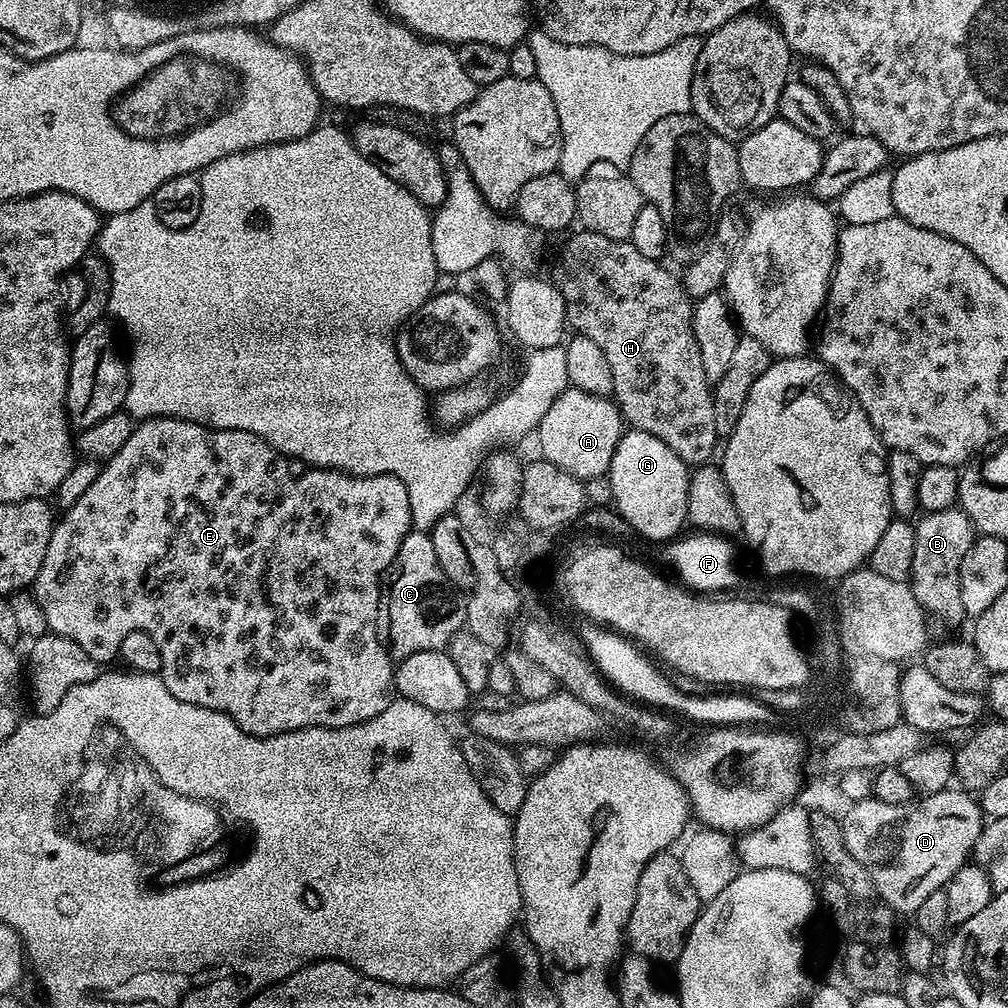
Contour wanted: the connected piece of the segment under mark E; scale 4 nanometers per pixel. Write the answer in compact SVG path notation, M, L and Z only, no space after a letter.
M155 416L149 420L141 420L135 425L126 438L122 450L114 454L114 458L103 461L98 478L94 478L92 485L74 502L74 506L63 509L64 517L57 519L52 526L50 542L46 546L46 558L42 558L42 566L38 570L34 581L34 591L42 611L46 613L49 633L64 636L71 642L76 642L100 666L108 666L120 655L122 638L134 630L142 630L158 642L158 650L162 650L162 666L159 675L164 680L166 690L174 694L182 702L190 702L194 706L202 706L206 710L218 710L226 714L240 729L251 736L277 736L283 732L293 732L303 728L345 728L366 722L391 704L394 699L394 661L388 655L384 645L380 643L376 633L376 619L378 618L378 606L380 605L380 589L388 567L394 562L394 554L398 554L398 546L406 534L413 531L412 518L410 516L410 494L406 494L406 486L396 476L390 474L378 474L377 476L352 476L349 472L340 472L337 468L312 468L302 473L299 477L290 476L287 470L287 459L281 456L276 449L271 448L258 434L250 434L246 430L222 430L221 428L208 428L205 424L195 424L189 420L179 420L169 416Z

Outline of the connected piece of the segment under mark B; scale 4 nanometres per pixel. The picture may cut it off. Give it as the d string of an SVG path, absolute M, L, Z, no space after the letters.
M955 507L925 512L915 521L915 525L914 566L910 577L914 598L918 598L918 602L933 621L965 619L960 567L962 558L970 550L974 539L972 521L959 507Z

